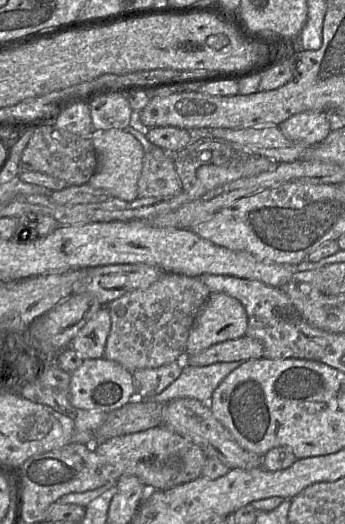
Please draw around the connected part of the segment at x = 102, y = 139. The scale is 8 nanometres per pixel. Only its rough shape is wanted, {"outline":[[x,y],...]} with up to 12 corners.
{"outline":[[122,129],[92,138],[97,169],[87,184],[138,198],[145,152]]}

